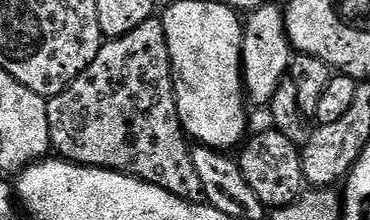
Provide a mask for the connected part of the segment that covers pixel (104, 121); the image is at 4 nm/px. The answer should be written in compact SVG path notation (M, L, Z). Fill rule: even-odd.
M153 17L133 33L125 37L108 39L102 49L93 57L89 69L77 77L61 93L47 100L49 113L49 137L51 151L60 159L82 167L100 167L106 171L120 171L134 179L157 185L186 203L202 204L205 200L205 185L193 165L192 144L184 131L175 100L175 82L171 80L171 58L169 41L165 37L162 18Z

